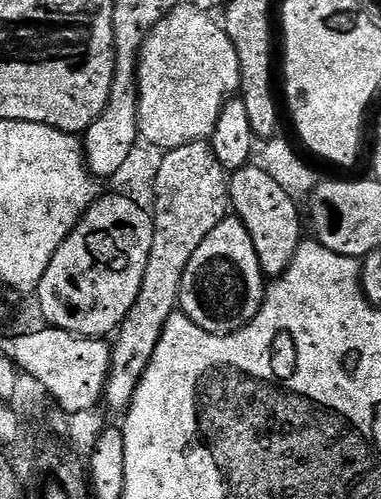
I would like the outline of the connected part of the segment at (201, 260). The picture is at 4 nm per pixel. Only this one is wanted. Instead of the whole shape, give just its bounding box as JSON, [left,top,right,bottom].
[177,218,264,336]

